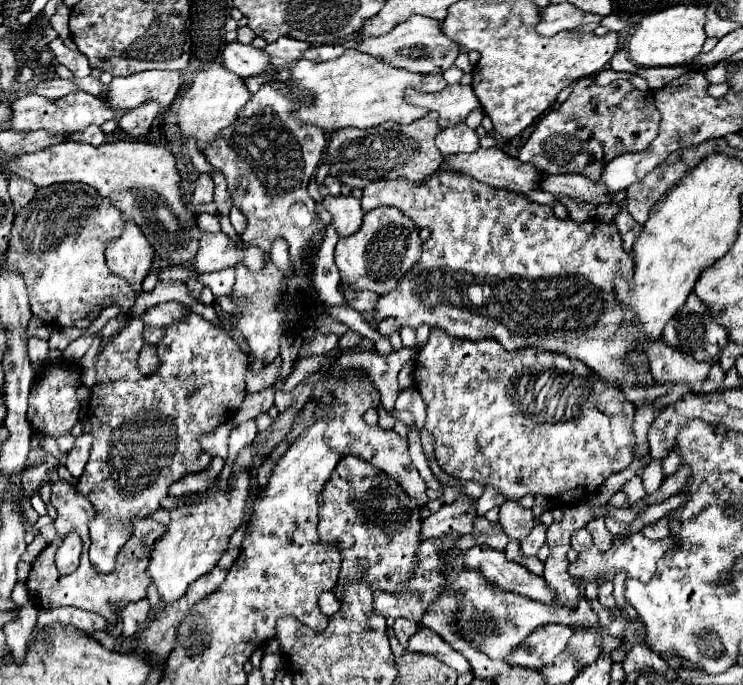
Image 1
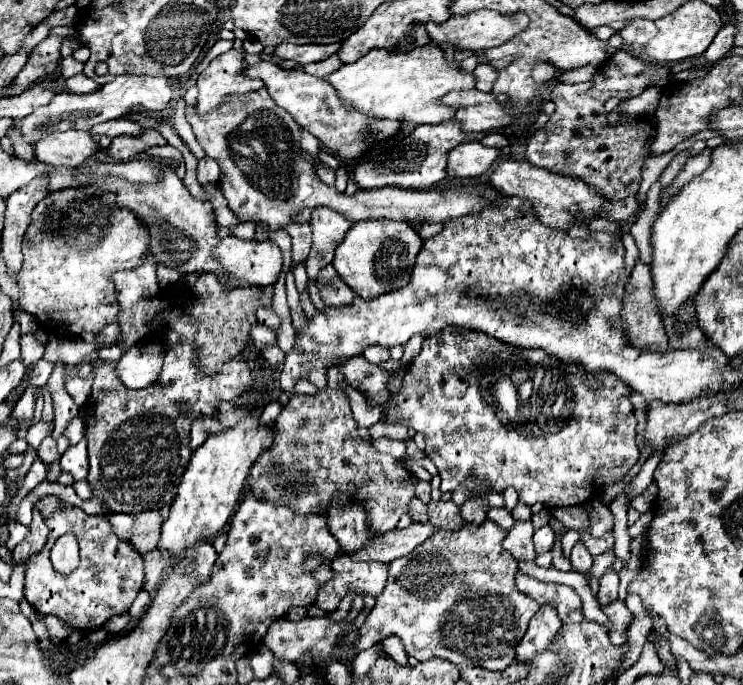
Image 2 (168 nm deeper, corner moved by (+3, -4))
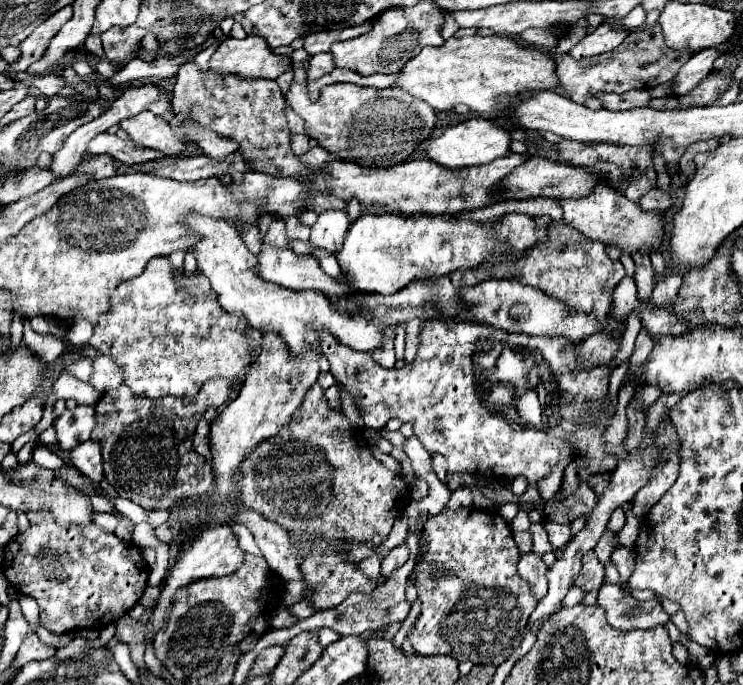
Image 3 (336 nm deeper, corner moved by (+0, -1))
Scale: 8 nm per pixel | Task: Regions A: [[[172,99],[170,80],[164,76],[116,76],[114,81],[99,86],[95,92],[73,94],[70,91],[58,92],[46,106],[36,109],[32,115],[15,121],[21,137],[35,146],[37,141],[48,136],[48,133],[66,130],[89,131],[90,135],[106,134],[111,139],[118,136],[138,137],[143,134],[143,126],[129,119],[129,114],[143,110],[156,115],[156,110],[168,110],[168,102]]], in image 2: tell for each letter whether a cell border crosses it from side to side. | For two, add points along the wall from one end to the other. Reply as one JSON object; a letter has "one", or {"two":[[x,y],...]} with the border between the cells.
{"A":{"two":[[128,117],[107,119],[96,123],[88,130]]}}

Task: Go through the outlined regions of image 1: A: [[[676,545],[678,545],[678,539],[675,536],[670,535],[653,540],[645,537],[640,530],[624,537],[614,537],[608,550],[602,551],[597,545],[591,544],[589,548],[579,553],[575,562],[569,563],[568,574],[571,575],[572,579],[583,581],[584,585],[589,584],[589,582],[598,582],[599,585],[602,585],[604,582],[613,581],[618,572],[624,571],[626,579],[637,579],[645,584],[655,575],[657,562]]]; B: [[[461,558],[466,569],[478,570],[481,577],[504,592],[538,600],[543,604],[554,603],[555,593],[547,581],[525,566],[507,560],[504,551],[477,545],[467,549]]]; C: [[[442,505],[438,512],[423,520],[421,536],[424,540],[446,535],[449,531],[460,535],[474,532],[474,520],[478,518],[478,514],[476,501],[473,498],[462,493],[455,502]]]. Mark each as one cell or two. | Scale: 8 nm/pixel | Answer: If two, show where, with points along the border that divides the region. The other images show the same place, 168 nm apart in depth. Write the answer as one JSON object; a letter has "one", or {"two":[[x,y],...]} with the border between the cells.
{"A":"one","B":"one","C":"one"}

